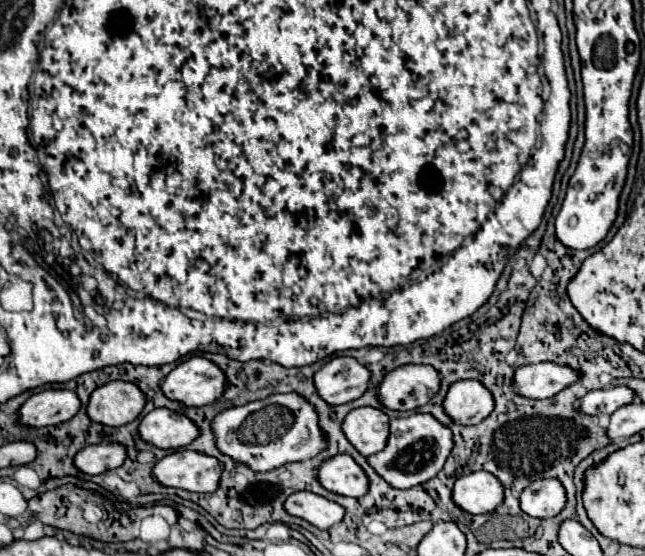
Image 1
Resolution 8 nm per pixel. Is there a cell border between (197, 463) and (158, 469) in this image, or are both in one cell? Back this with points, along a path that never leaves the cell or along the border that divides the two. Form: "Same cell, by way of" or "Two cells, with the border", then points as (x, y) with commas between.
Same cell, by way of (179, 469)

